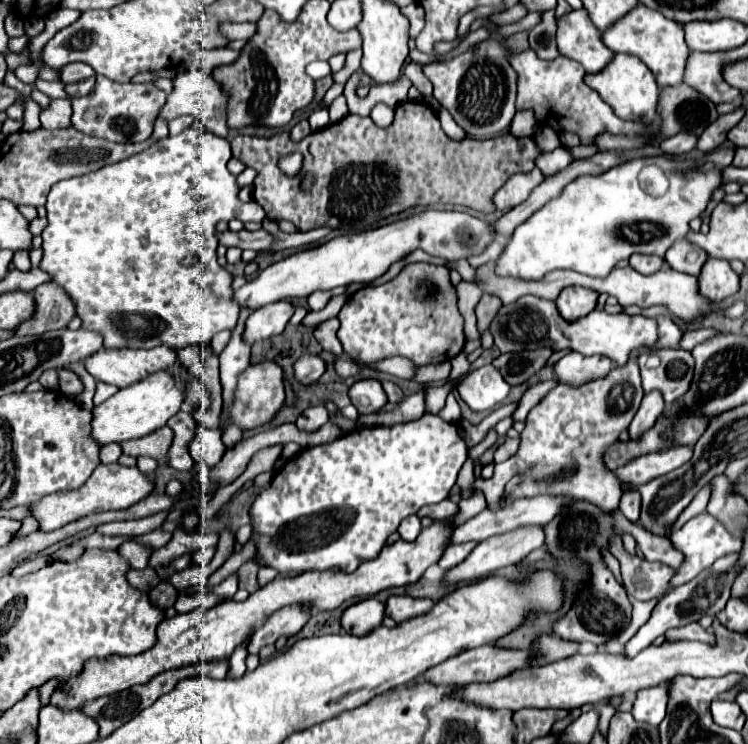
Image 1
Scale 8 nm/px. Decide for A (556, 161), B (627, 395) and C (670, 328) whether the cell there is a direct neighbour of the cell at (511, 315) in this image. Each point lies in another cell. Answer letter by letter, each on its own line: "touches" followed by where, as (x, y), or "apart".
A: apart
B: touches (624, 365)
C: touches (657, 332)

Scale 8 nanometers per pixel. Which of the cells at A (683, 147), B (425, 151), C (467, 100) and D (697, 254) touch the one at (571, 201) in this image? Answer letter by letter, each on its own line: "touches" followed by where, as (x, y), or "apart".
A: touches (674, 156)
B: apart
C: apart
D: touches (672, 245)

